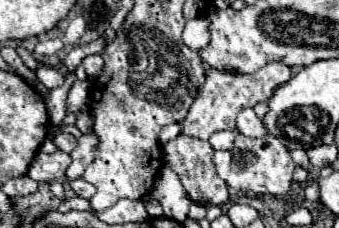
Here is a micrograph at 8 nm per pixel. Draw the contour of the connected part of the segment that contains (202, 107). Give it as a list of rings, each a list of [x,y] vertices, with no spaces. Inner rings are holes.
[[[272,61],[268,65],[264,65],[260,71],[250,73],[250,75],[242,75],[236,71],[226,71],[226,69],[208,69],[206,71],[206,81],[200,87],[196,99],[192,101],[184,121],[180,121],[182,127],[182,135],[188,137],[196,137],[202,141],[208,141],[212,133],[222,131],[222,129],[236,129],[236,115],[246,109],[246,107],[254,107],[260,101],[268,101],[272,91],[286,83],[292,77],[292,67],[284,65],[282,61]]]

